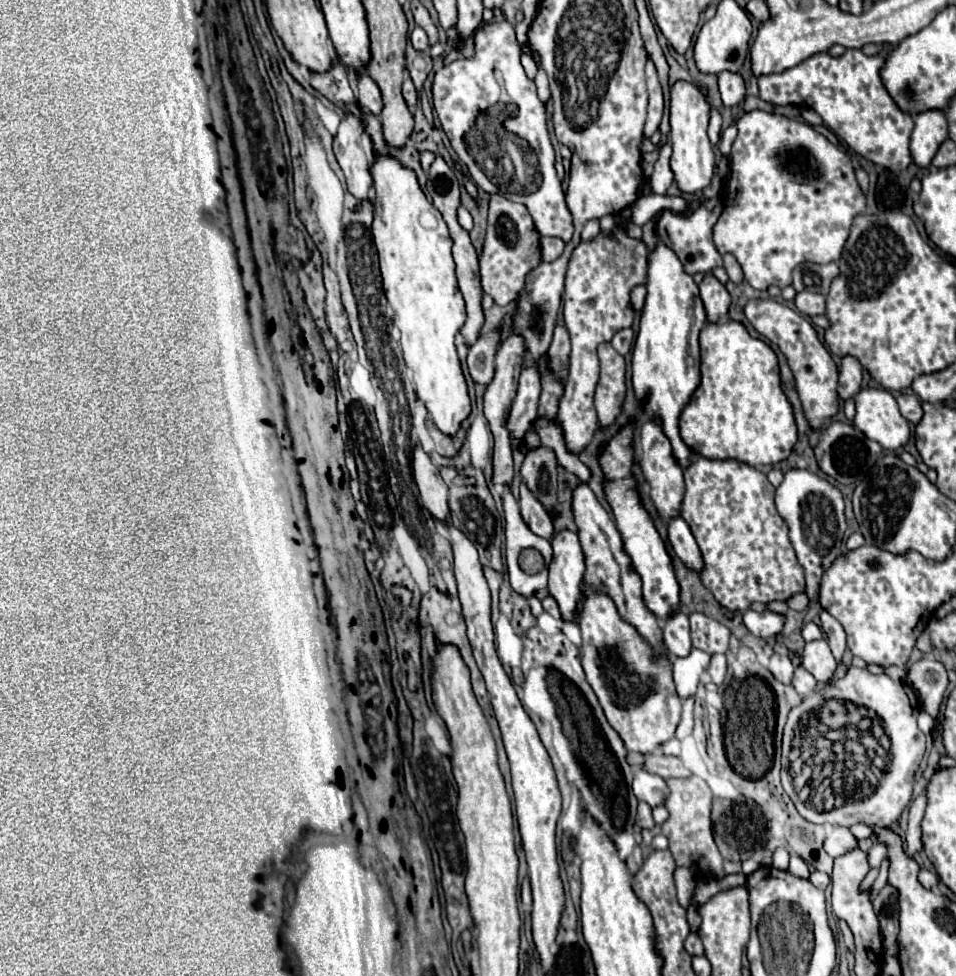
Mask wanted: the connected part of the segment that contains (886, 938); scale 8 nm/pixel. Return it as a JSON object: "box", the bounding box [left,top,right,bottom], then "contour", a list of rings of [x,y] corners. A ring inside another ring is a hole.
{"box":[873,885,899,957],"contour":[[[885,885],[873,899],[875,913],[879,917],[879,929],[885,945],[885,957],[895,957],[899,935],[899,891],[893,885]]]}

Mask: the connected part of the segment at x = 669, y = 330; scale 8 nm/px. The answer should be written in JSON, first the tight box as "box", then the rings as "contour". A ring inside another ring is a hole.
{"box":[633,241,707,465],"contour":[[[657,241],[657,245],[647,255],[647,299],[645,307],[641,311],[639,319],[639,333],[633,347],[633,389],[637,395],[637,401],[645,401],[643,411],[647,415],[659,415],[663,419],[663,431],[669,437],[673,445],[673,455],[679,459],[681,465],[687,465],[687,459],[691,455],[689,447],[679,437],[679,415],[683,407],[687,405],[693,389],[699,385],[699,331],[707,323],[705,321],[705,309],[699,299],[699,289],[689,273],[685,273],[681,259],[677,253],[667,247],[663,241]]]}

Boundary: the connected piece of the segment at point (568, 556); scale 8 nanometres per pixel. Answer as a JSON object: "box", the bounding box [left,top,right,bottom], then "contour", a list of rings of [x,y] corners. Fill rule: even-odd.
{"box":[549,531,585,619],"contour":[[[559,531],[551,539],[553,561],[549,565],[549,593],[559,603],[563,619],[573,619],[581,597],[581,579],[585,571],[583,551],[573,531]]]}

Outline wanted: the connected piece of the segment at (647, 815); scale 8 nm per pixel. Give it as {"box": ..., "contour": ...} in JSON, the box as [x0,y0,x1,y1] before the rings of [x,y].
{"box":[635,803,655,829],"contour":[[[639,803],[639,809],[637,809],[637,821],[635,821],[641,829],[651,829],[655,825],[653,817],[651,817],[651,807],[647,803]]]}

